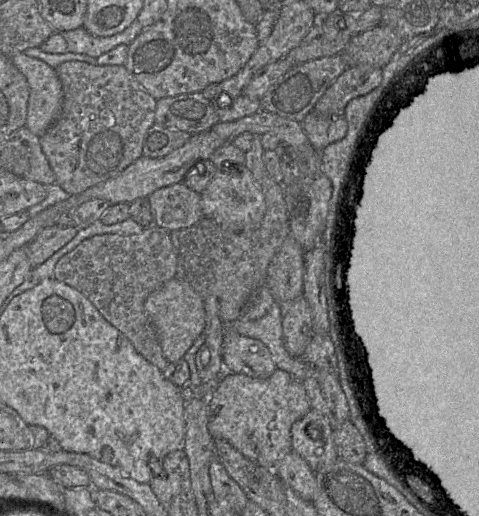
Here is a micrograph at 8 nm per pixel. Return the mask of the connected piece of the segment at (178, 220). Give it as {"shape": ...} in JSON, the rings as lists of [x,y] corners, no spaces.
{"shape":[[[184,182],[160,188],[149,195],[148,198],[154,223],[160,228],[169,231],[188,228],[204,217],[201,209],[200,194],[189,189]]]}

